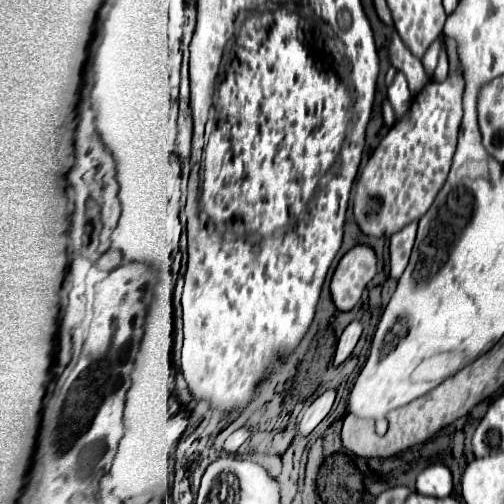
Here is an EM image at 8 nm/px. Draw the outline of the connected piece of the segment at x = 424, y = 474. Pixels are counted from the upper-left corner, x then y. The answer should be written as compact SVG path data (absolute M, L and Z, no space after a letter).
M434 464L422 470L416 478L416 492L434 498L446 498L452 492L452 472L444 464Z

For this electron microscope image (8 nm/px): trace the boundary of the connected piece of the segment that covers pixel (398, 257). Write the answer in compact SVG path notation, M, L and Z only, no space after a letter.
M412 222L390 238L390 278L400 278L408 264L416 238L416 226L418 222Z

